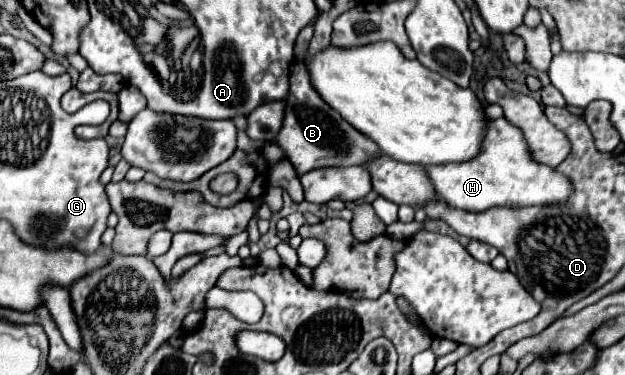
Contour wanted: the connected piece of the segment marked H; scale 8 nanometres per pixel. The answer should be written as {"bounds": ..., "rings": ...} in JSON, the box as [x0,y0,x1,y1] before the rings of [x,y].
{"bounds":[425,119,573,211],"rings":[[[491,119],[487,135],[483,139],[483,151],[467,163],[429,165],[425,167],[439,197],[461,211],[485,211],[493,207],[533,207],[533,205],[557,205],[565,203],[573,195],[573,183],[557,173],[555,167],[533,161],[525,135],[517,125],[507,119]]]}

